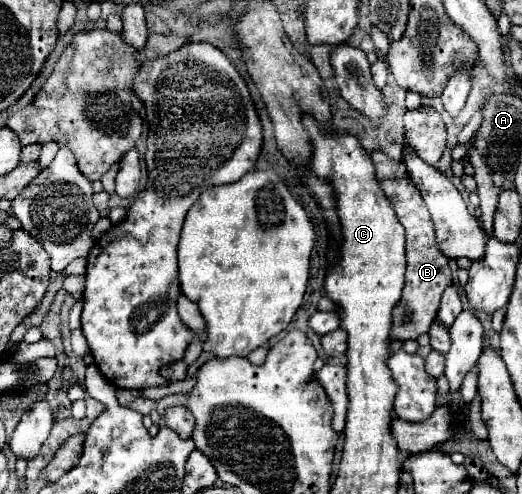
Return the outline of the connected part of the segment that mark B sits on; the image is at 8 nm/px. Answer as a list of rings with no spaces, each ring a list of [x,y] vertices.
[[[371,152],[371,158],[373,158],[373,164],[375,164],[377,180],[383,188],[383,192],[387,194],[387,198],[391,200],[391,204],[397,212],[397,218],[405,226],[405,236],[407,236],[405,288],[403,288],[401,302],[393,312],[391,338],[393,340],[403,340],[403,342],[405,340],[415,340],[419,334],[429,330],[429,324],[431,324],[433,316],[437,316],[441,294],[453,282],[453,276],[451,276],[447,256],[443,256],[441,250],[437,248],[437,238],[435,238],[435,230],[433,230],[429,210],[425,208],[425,202],[423,202],[419,190],[415,188],[415,184],[409,180],[405,164],[391,160],[383,152]]]

